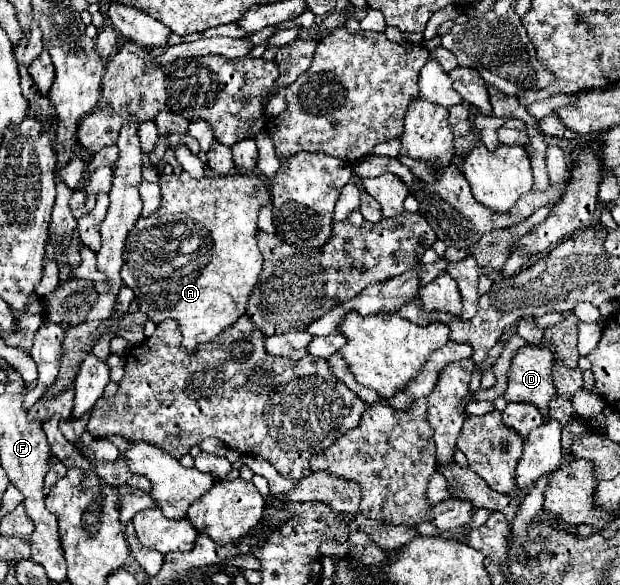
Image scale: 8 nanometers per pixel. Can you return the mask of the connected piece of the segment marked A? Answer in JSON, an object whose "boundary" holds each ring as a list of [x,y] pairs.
{"boundary":[[[176,172],[170,174],[170,180],[166,178],[166,174],[160,174],[160,188],[162,188],[162,206],[148,218],[140,218],[138,224],[134,224],[134,228],[130,230],[130,236],[126,240],[126,248],[124,248],[124,266],[122,266],[122,280],[128,288],[134,290],[138,302],[140,302],[140,310],[142,312],[150,312],[150,320],[152,322],[162,322],[162,318],[174,318],[180,324],[182,330],[182,348],[188,350],[196,350],[196,346],[214,340],[214,336],[218,336],[220,332],[224,332],[228,326],[232,326],[244,312],[246,312],[246,304],[248,298],[252,294],[252,290],[256,288],[260,274],[262,274],[262,254],[258,250],[258,214],[260,208],[270,204],[272,196],[270,190],[266,186],[266,178],[262,174],[254,174],[254,172],[244,172],[244,174],[234,174],[234,176],[204,176],[200,180],[196,178],[180,178]]]}

